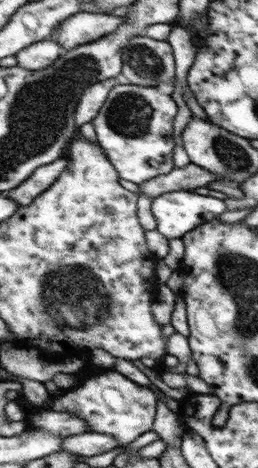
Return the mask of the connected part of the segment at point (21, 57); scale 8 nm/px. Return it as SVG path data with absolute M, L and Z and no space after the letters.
M52 39L40 40L21 49L16 55L17 65L30 71L50 67L58 59L63 49Z

